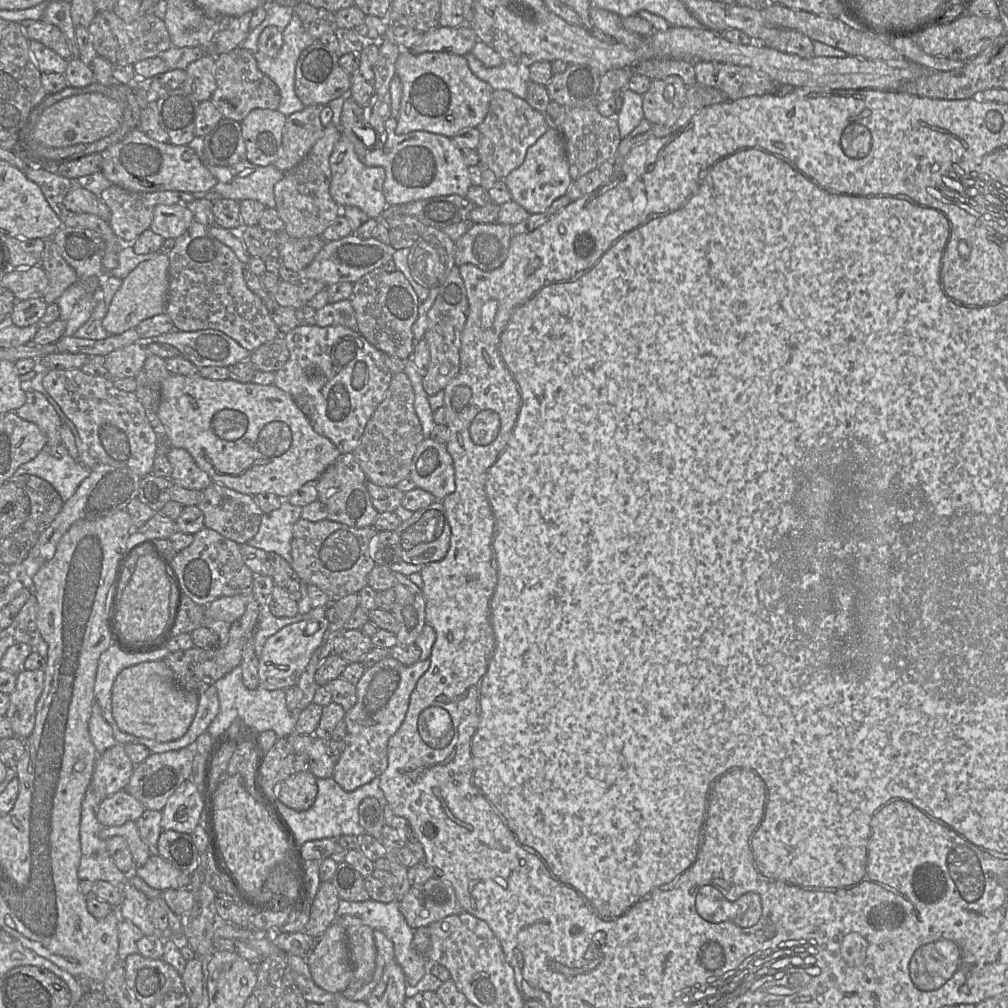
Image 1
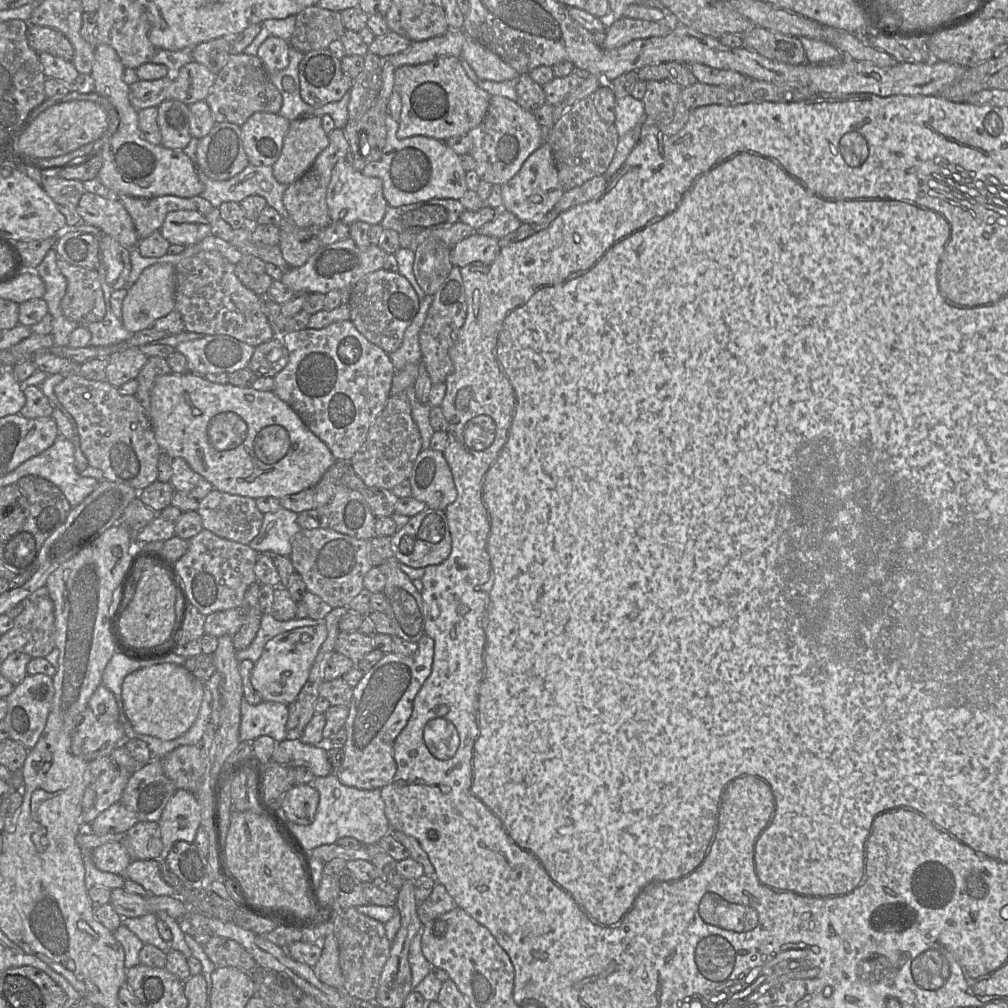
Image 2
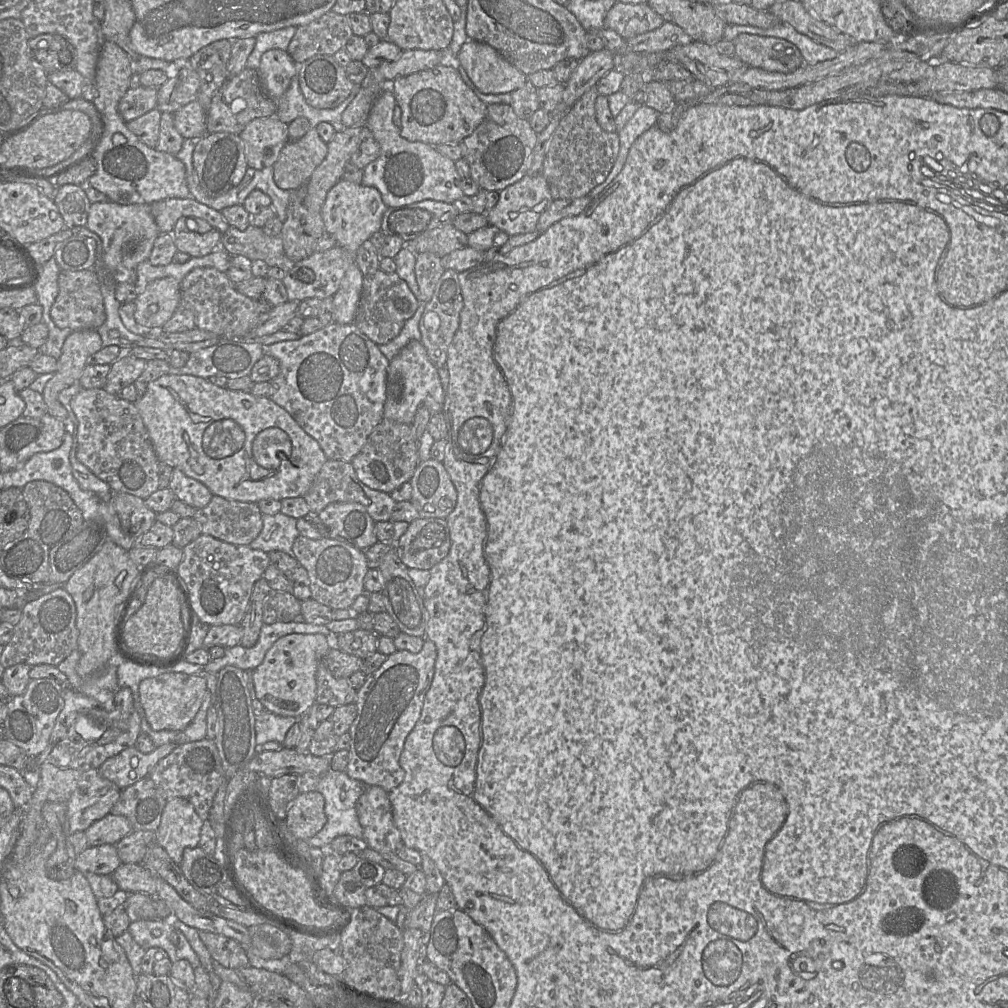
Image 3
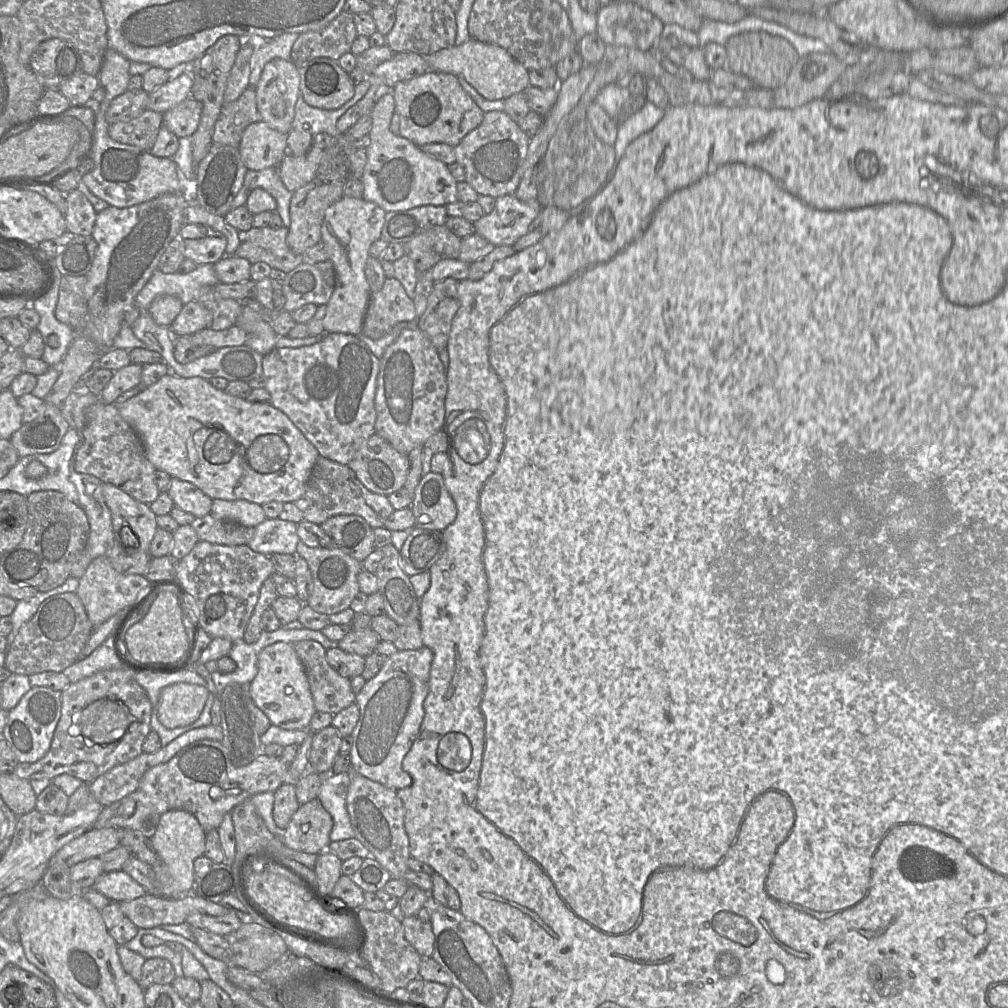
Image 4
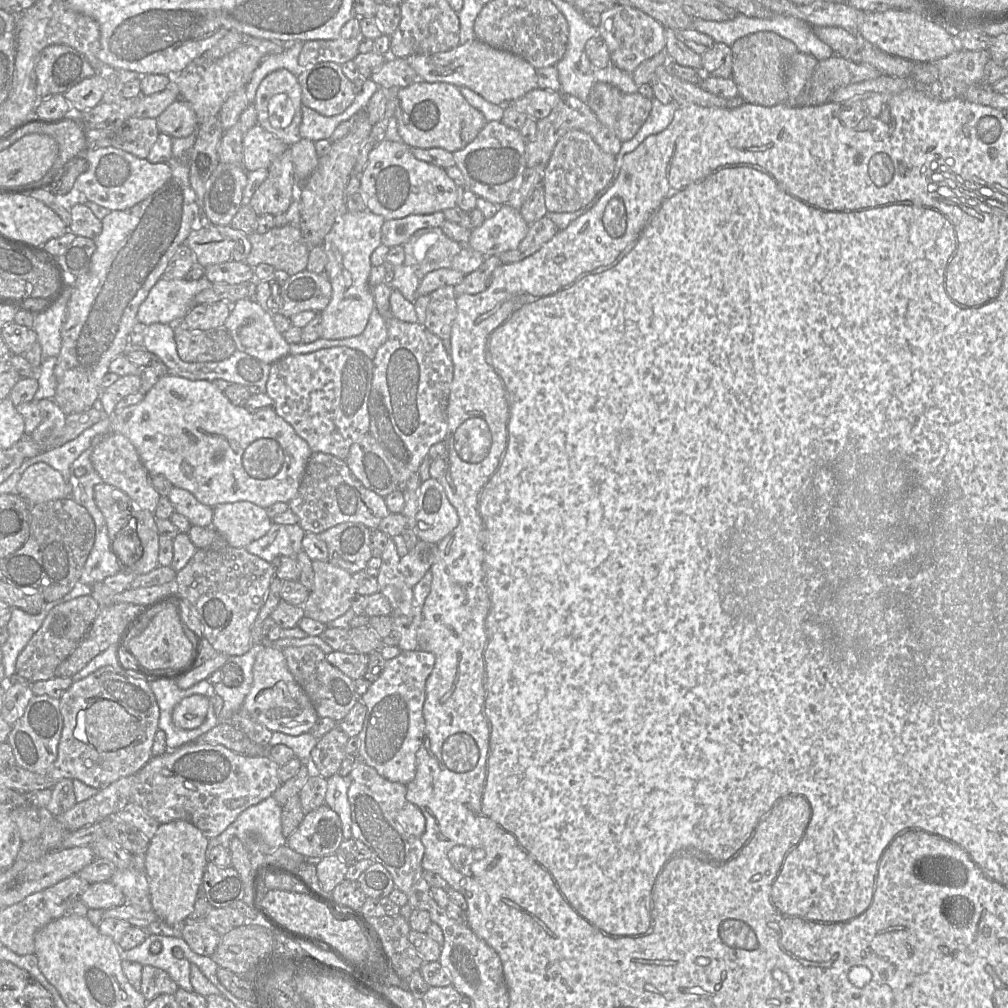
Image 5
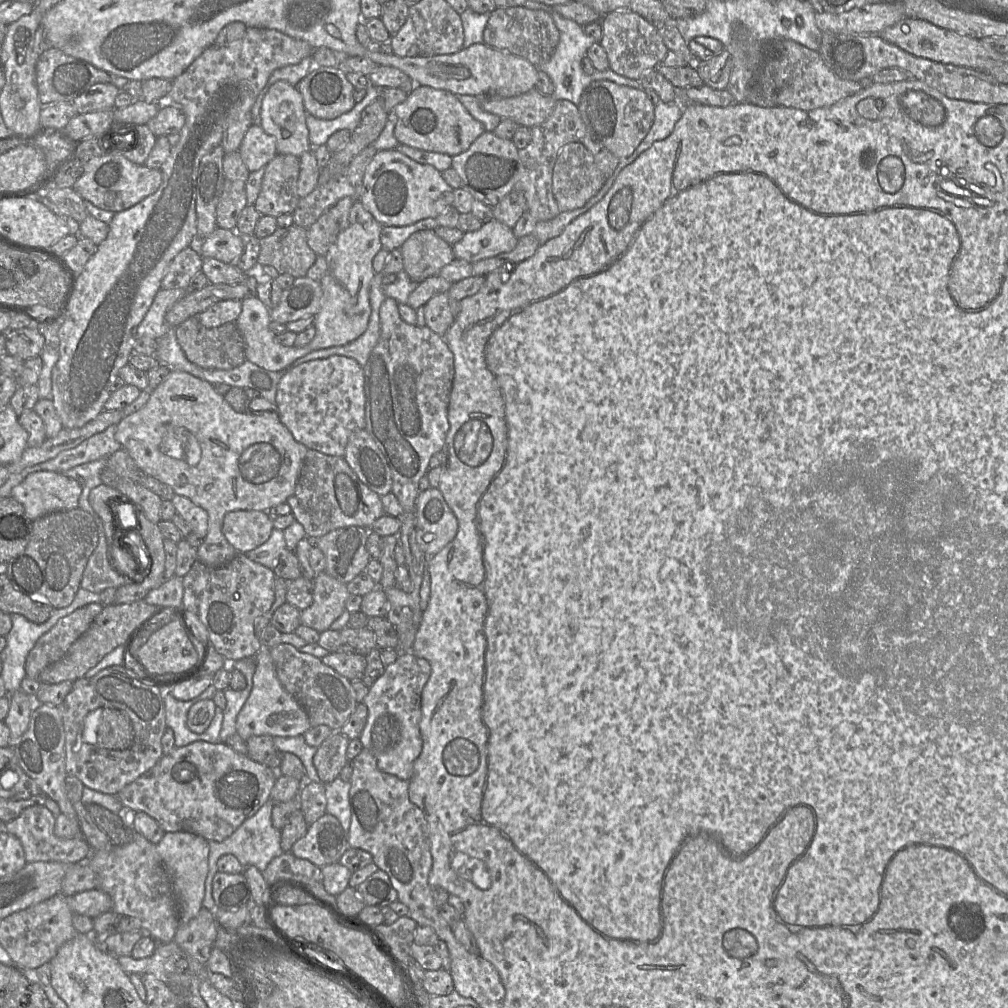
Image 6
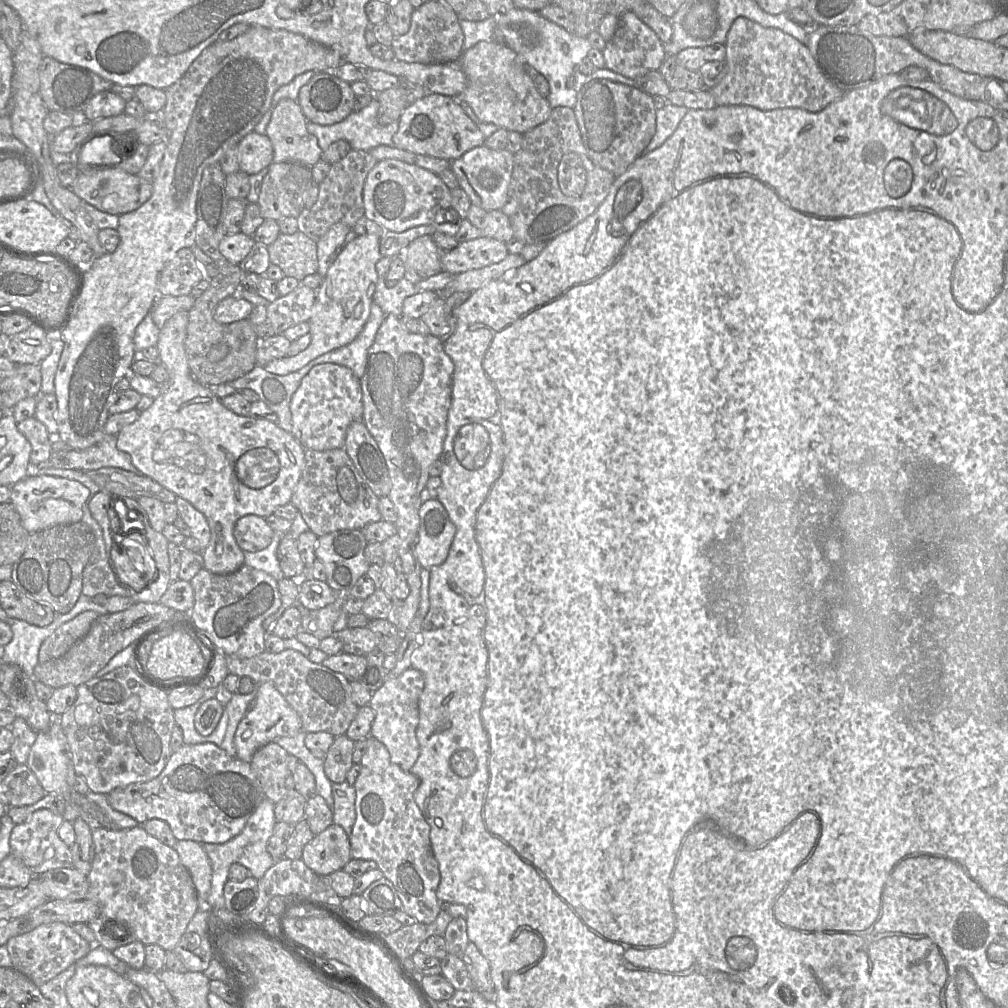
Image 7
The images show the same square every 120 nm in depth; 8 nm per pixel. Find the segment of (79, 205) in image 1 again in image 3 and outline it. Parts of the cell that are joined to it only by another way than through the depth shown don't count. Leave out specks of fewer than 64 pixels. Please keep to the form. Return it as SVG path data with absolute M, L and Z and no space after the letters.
M112 201L92 203L86 227L102 241L102 269L111 276L113 282L136 284L136 267L149 258L154 242L160 234L150 205L122 205Z

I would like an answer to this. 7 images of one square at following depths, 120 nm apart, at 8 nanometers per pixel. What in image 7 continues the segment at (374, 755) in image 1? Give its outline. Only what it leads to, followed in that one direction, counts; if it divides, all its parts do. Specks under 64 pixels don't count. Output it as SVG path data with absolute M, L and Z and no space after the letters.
M410 667L399 676L387 679L380 688L373 692L369 703L375 712L370 736L387 748L392 762L404 771L412 769L420 753L417 726L419 723L419 701L424 687L425 677L422 672Z

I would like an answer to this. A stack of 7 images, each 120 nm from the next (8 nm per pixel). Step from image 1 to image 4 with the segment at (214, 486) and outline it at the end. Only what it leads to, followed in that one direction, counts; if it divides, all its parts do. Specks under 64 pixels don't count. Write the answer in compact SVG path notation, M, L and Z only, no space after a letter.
M210 513L195 518L191 526L194 528L199 540L220 545L246 545L255 534L255 527L219 520Z

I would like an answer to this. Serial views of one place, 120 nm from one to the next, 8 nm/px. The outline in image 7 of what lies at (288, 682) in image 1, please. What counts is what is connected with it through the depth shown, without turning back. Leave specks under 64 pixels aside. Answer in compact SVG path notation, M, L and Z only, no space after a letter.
M270 682L259 684L255 699L251 702L250 708L237 726L234 737L236 757L250 763L254 753L259 748L270 742L275 742L279 737L294 736L300 731L303 731L303 729L299 715L292 709L275 686Z

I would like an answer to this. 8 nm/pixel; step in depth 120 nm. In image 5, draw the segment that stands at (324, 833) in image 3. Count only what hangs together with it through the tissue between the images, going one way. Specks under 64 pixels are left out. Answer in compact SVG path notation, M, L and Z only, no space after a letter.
M338 773L327 779L325 804L335 811L342 824L344 840L352 838L351 808L348 800L348 789L351 785L351 777L340 776Z

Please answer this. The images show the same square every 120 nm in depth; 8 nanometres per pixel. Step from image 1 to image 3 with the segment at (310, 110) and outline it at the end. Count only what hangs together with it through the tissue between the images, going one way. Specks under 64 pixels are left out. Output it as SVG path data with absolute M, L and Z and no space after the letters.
M314 127L299 140L289 140L272 166L275 184L288 191L304 187L327 152L327 143Z

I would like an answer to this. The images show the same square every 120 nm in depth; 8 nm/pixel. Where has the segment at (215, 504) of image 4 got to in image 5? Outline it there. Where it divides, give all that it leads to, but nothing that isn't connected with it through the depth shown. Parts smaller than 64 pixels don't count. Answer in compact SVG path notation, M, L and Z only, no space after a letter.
M249 501L222 503L213 507L212 526L227 545L246 547L264 536L272 525L266 509Z

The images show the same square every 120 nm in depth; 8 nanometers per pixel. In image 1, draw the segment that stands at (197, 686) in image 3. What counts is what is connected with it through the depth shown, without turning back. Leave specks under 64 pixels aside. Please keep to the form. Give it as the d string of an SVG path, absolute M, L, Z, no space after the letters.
M164 660L142 662L123 669L112 686L112 715L125 733L169 742L180 739L188 731L197 711L196 694L181 689Z

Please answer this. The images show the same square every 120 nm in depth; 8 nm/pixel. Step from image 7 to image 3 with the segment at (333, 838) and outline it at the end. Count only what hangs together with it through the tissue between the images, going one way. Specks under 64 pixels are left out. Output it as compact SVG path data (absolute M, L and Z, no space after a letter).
M317 791L300 793L287 810L285 825L289 832L299 840L314 837L326 824L325 800Z

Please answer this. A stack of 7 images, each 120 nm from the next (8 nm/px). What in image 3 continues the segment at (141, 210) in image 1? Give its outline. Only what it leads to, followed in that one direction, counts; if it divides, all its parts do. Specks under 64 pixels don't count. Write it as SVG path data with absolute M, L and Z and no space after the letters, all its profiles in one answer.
M193 197L157 201L150 204L150 208L160 233L172 233L181 217L204 219L222 234L230 227L220 211L198 202Z

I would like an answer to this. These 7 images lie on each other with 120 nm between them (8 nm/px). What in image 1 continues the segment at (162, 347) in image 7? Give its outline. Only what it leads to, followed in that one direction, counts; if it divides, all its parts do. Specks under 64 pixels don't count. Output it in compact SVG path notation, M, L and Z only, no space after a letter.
M170 374L162 382L158 417L174 448L183 448L215 483L243 494L275 493L287 498L309 481L318 480L341 454L327 437L318 434L293 399L274 384L212 380L200 375Z

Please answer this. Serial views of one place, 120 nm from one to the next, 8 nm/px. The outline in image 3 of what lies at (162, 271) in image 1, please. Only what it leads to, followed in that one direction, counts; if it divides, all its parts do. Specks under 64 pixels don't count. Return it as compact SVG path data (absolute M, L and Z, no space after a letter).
M173 277L153 280L134 304L134 318L139 325L161 328L180 305L180 282Z

